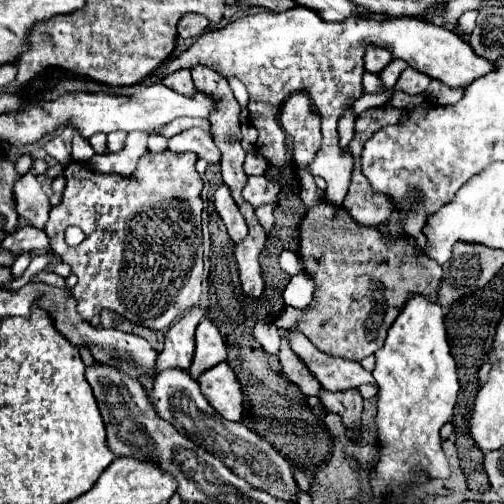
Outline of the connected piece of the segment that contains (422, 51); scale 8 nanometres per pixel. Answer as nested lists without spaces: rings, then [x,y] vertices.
[[[294,6],[284,12],[260,12],[250,14],[246,18],[234,20],[224,28],[204,32],[186,52],[170,62],[170,66],[160,74],[180,68],[192,68],[196,64],[204,64],[224,78],[236,76],[244,82],[250,94],[248,110],[250,122],[258,130],[258,152],[274,166],[294,164],[292,156],[286,148],[284,128],[278,122],[280,110],[288,96],[292,94],[308,94],[312,104],[316,106],[322,118],[322,146],[314,160],[308,164],[308,172],[314,176],[322,176],[328,184],[326,200],[332,204],[342,204],[350,176],[354,168],[354,156],[350,150],[340,148],[338,120],[356,102],[362,90],[364,76],[364,52],[368,46],[380,46],[388,50],[394,58],[402,58],[410,68],[436,78],[452,88],[466,88],[472,80],[492,72],[496,68],[492,62],[478,56],[466,40],[462,40],[454,30],[444,26],[436,26],[418,16],[350,16],[342,22],[328,22],[316,10],[306,6]]]

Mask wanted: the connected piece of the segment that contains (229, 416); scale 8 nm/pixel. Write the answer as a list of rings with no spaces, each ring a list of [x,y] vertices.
[[[226,362],[216,364],[198,378],[200,390],[208,404],[226,420],[240,420],[242,416],[242,392],[236,374]]]

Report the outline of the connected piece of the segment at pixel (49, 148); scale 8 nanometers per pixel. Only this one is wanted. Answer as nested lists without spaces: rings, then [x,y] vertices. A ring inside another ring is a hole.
[[[54,136],[48,144],[46,144],[46,152],[48,152],[48,156],[52,156],[59,163],[66,163],[71,157],[70,153],[67,151],[66,144],[64,144],[64,140],[60,138],[60,136]]]

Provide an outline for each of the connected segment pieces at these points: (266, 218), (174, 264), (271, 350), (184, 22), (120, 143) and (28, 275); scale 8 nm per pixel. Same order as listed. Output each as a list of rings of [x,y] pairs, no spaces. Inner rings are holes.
[[[270,204],[258,206],[258,208],[256,208],[256,218],[258,218],[260,224],[264,226],[264,230],[270,232],[270,228],[272,228],[272,206],[270,206]]]
[[[146,152],[132,176],[120,174],[96,174],[82,162],[70,162],[64,168],[66,188],[62,202],[52,206],[50,220],[46,224],[46,234],[52,240],[52,250],[62,262],[70,264],[72,274],[78,276],[78,284],[72,288],[76,298],[76,310],[84,320],[102,310],[112,310],[134,324],[166,330],[184,312],[194,308],[200,300],[204,262],[202,262],[202,188],[204,182],[196,172],[198,156],[192,152],[176,154]],[[68,226],[78,226],[86,238],[80,246],[70,248],[64,242],[64,230]]]
[[[260,320],[254,326],[254,338],[260,342],[260,346],[264,348],[264,352],[268,356],[272,356],[274,360],[279,361],[280,336],[278,336],[278,328],[276,328],[274,322]]]
[[[184,14],[178,20],[178,36],[180,38],[196,38],[208,28],[208,18],[200,14]]]
[[[122,131],[111,132],[107,135],[107,150],[116,153],[124,147],[127,134]]]
[[[48,250],[46,254],[36,254],[32,258],[28,270],[26,270],[20,278],[16,278],[12,284],[8,284],[8,290],[18,290],[32,280],[32,277],[38,272],[42,272],[46,266],[50,266],[54,260],[54,252]]]

